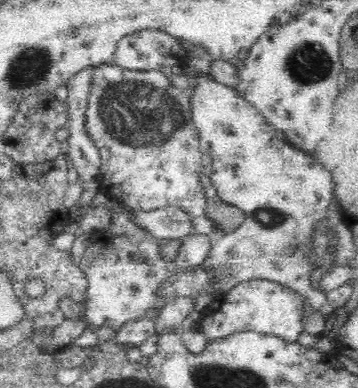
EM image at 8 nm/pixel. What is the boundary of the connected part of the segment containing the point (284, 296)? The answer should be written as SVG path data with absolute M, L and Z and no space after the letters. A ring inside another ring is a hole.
M252 279L238 283L231 291L216 295L200 312L196 326L205 334L208 342L241 331L254 331L254 333L273 335L289 343L295 343L299 341L304 331L302 309L305 299L303 295L281 283L266 279Z

